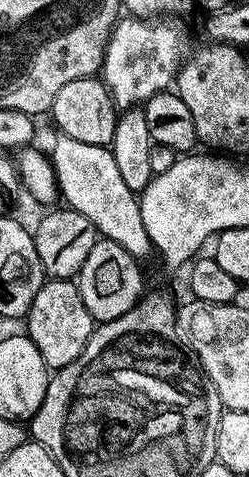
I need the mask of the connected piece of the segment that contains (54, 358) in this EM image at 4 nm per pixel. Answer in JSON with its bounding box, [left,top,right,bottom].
[25,278,97,369]

